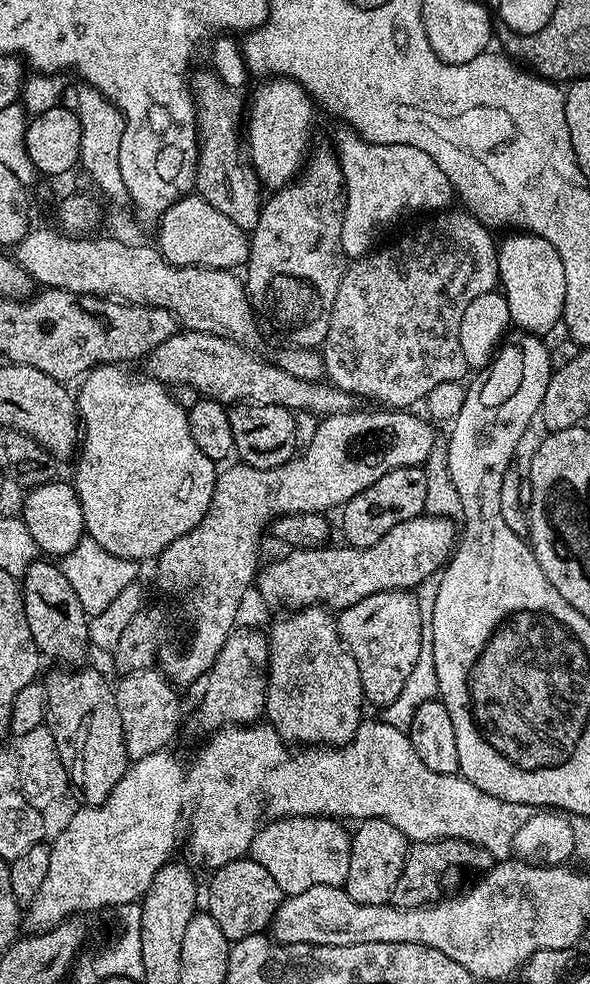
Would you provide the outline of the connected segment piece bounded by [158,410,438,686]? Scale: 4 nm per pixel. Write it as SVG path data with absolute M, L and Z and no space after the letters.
M412 410L360 411L323 417L313 440L306 444L299 455L282 466L262 470L236 462L233 468L228 468L225 472L223 469L217 475L212 501L202 522L182 538L170 542L170 546L166 546L158 557L160 576L166 587L173 588L176 592L192 587L192 632L185 636L176 636L173 640L165 639L160 646L158 668L164 673L164 679L171 680L176 686L192 684L212 669L226 638L237 627L236 615L239 614L240 603L248 592L248 583L257 579L258 569L262 564L260 539L267 528L269 531L270 522L299 512L327 513L328 508L339 509L350 498L374 486L374 482L378 482L382 474L390 474L390 470L399 468L419 468L427 465L428 456L438 447L438 440L435 430L431 428L433 425L423 415L415 416L415 411Z

